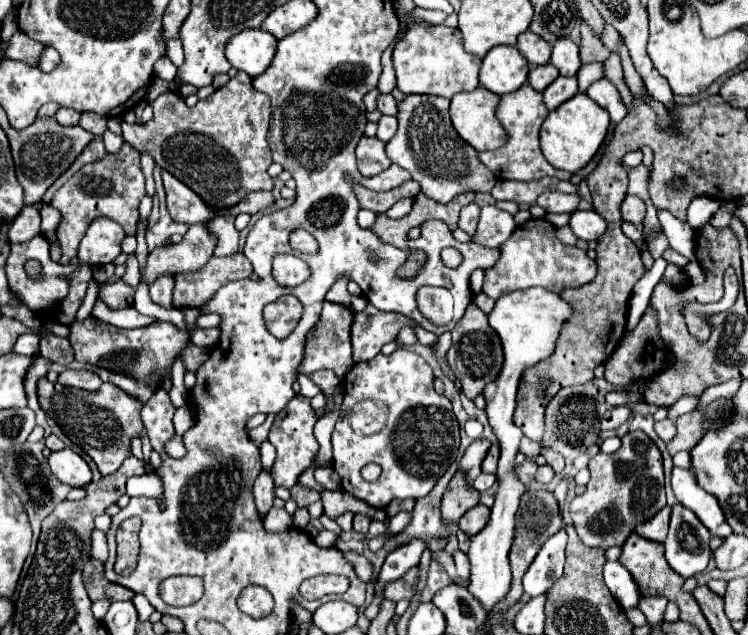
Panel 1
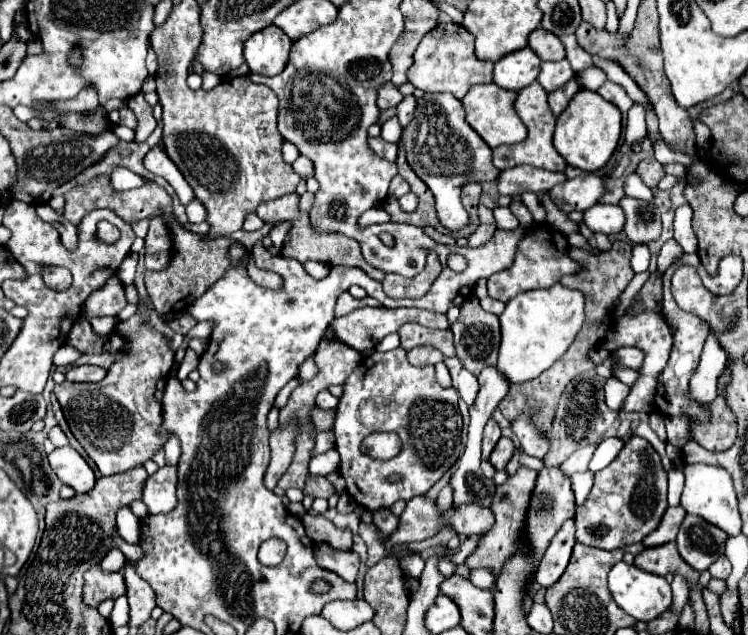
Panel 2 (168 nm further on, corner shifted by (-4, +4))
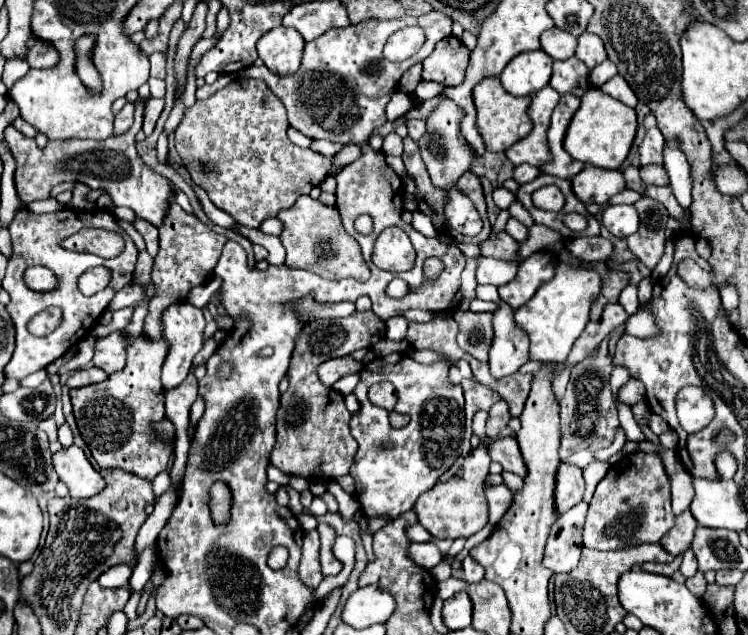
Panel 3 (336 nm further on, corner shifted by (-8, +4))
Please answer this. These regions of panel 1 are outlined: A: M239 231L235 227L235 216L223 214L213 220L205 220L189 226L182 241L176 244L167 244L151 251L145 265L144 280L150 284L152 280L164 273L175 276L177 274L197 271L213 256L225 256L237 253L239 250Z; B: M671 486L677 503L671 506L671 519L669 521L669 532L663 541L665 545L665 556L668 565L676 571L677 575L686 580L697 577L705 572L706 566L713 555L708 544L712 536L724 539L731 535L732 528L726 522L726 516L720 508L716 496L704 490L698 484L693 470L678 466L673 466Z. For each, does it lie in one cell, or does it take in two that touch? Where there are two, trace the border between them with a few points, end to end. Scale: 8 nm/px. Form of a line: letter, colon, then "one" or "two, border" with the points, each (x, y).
A: two, border (209, 220), (208, 228), (216, 238), (213, 255)
B: two, border (677, 502), (687, 507), (712, 535)

